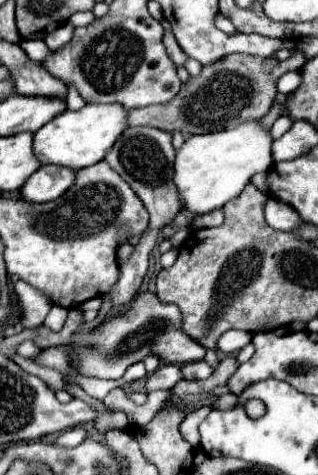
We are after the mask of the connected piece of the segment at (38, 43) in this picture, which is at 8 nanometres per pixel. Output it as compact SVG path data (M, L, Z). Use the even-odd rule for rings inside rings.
M21 40L19 46L27 52L27 56L35 62L43 62L51 56L51 50L47 48L47 44L43 40Z

